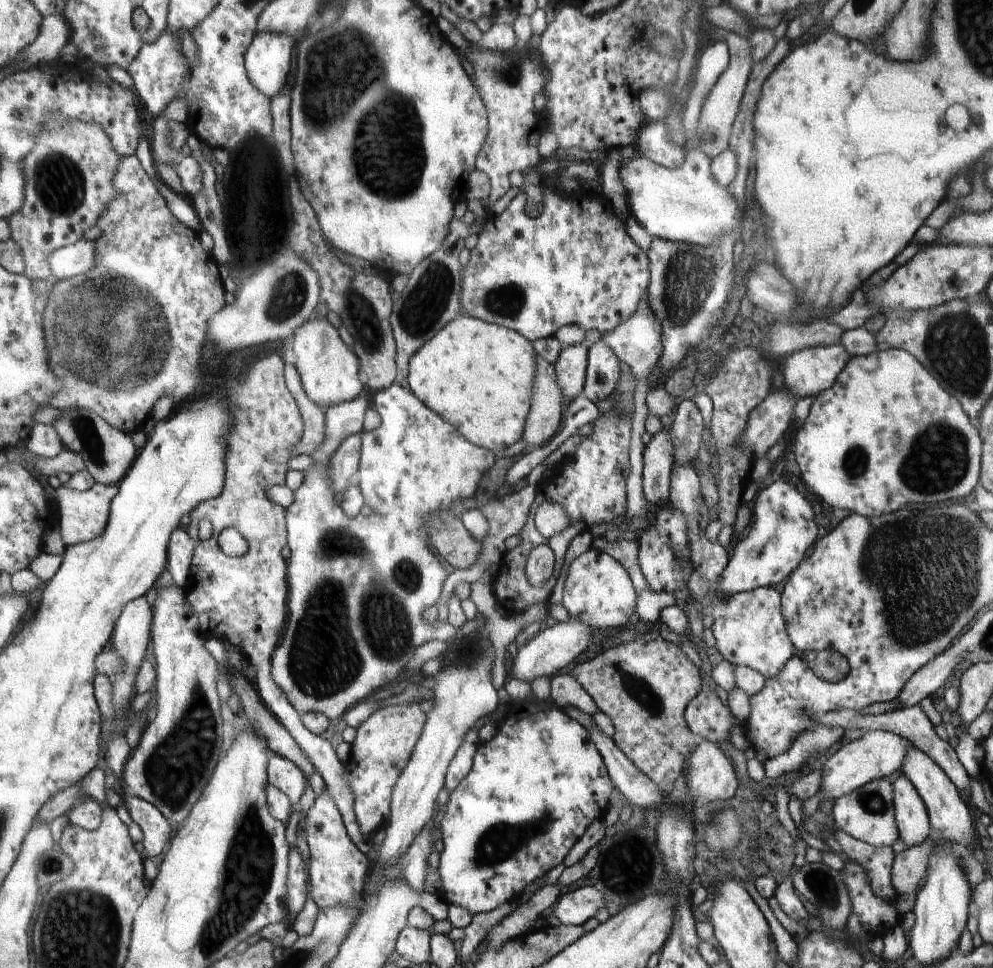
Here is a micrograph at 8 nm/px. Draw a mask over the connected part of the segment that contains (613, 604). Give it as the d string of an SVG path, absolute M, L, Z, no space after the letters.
M591 548L570 564L561 604L568 611L571 620L584 622L593 631L605 634L608 628L626 627L630 614L636 608L636 592L632 588L632 579L627 570L620 566L620 562L616 562L611 554Z

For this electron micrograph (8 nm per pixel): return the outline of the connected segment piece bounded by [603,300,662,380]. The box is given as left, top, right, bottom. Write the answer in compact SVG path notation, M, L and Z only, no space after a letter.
M645 300L640 302L631 318L624 320L616 329L603 335L603 340L607 347L615 351L616 358L620 358L620 362L628 364L638 380L646 380L652 376L658 359L662 356L662 328Z

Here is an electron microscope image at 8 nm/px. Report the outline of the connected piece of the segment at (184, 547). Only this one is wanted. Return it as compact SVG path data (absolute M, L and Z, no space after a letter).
M181 526L171 538L171 561L169 571L176 584L186 588L189 584L192 566L196 556L196 542L188 534L188 529Z

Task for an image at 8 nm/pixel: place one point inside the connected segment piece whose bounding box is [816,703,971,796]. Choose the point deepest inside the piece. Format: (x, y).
(912, 723)

